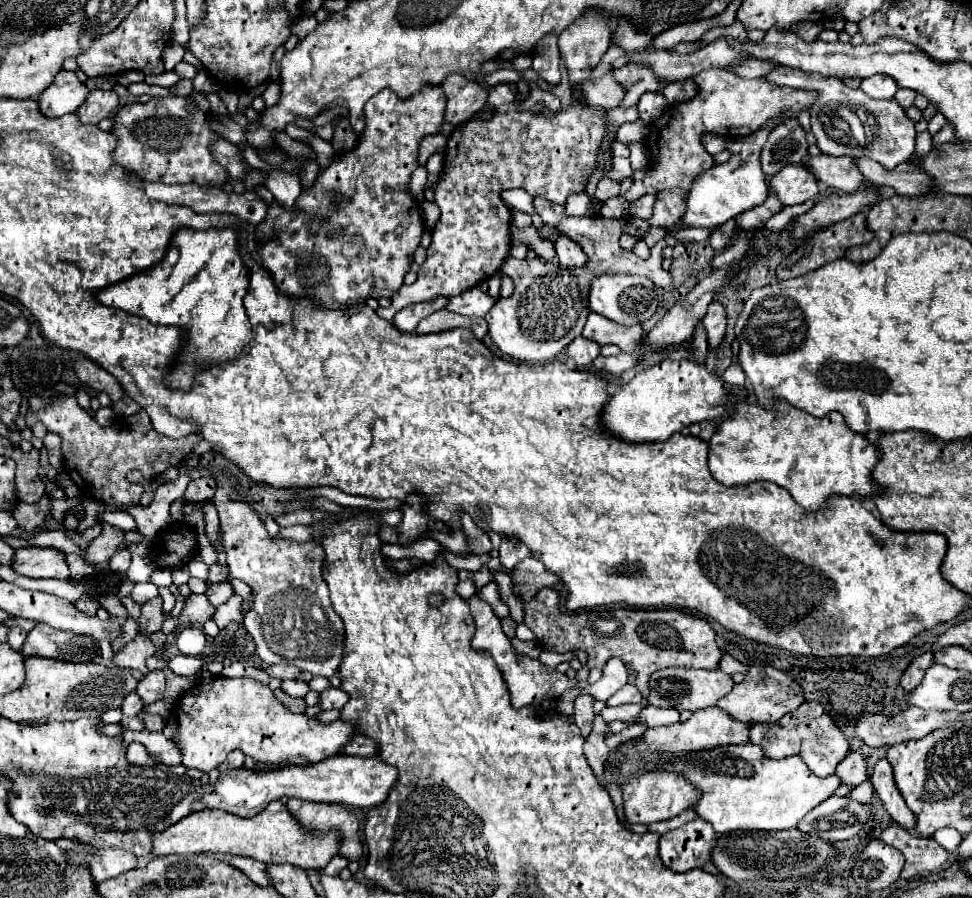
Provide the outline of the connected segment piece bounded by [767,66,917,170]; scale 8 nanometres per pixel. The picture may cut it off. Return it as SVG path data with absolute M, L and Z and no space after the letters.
M781 66L769 72L767 80L777 86L811 90L819 94L819 98L811 106L811 130L817 138L817 146L829 156L869 156L883 168L893 170L895 166L907 162L915 152L915 122L907 116L907 112L895 98L873 100L863 90L845 86L841 78L803 72L789 66Z

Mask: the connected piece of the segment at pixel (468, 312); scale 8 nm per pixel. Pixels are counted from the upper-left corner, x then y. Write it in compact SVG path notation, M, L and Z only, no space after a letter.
M477 286L473 290L465 290L465 294L459 294L457 298L449 298L447 310L457 312L461 316L485 316L497 300L491 298L489 294L481 292Z

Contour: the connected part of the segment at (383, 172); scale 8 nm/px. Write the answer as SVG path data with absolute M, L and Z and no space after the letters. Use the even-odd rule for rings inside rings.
M429 86L429 90L421 90L421 94L417 94L417 98L409 98L409 102L397 102L397 98L393 98L393 92L391 90L381 90L381 94L375 94L373 98L369 98L369 102L365 104L365 132L361 134L361 142L345 152L343 156L335 158L331 162L331 166L327 170L323 170L315 182L315 186L311 186L309 190L301 192L301 196L297 198L297 208L299 212L291 214L291 212L285 212L277 202L273 202L273 206L267 210L267 216L265 220L255 228L255 240L261 238L261 234L265 238L269 238L269 234L273 234L273 238L265 244L257 242L257 254L259 254L259 262L263 264L263 268L267 272L271 272L273 276L273 282L277 286L277 290L283 294L283 296L289 296L289 298L309 298L313 300L317 306L321 308L327 308L327 310L339 310L339 308L345 308L345 306L353 306L353 304L361 304L365 302L367 298L391 298L393 292L397 292L401 286L403 286L403 278L405 274L411 270L411 262L413 262L413 254L417 250L417 246L421 244L421 237L423 235L423 218L419 208L413 208L409 204L415 204L415 200L409 196L407 192L407 184L409 184L409 178L413 174L413 170L417 168L417 150L419 150L419 142L427 136L427 134L439 134L441 126L443 126L443 112L445 112L445 104L447 104L447 98L443 94L443 90L439 86ZM333 192L341 192L343 194L343 202L339 204L337 208L337 202L333 200Z

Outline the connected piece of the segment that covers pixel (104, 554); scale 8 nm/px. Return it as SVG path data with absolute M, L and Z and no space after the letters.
M103 524L103 532L89 542L89 548L85 552L85 560L95 568L97 564L109 562L109 558L113 556L113 552L117 548L123 548L123 530L111 526L111 524Z

